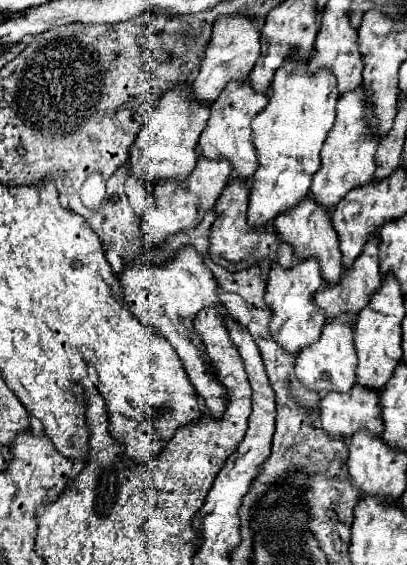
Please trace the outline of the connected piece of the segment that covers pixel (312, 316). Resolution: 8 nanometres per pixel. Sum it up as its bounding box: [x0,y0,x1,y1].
[264,258,326,356]

